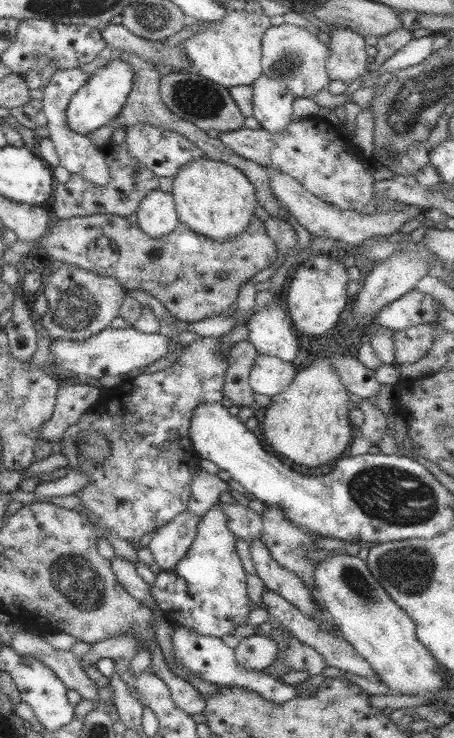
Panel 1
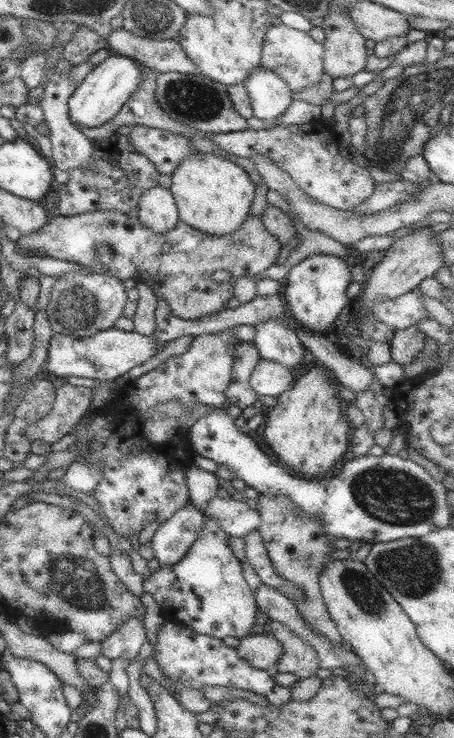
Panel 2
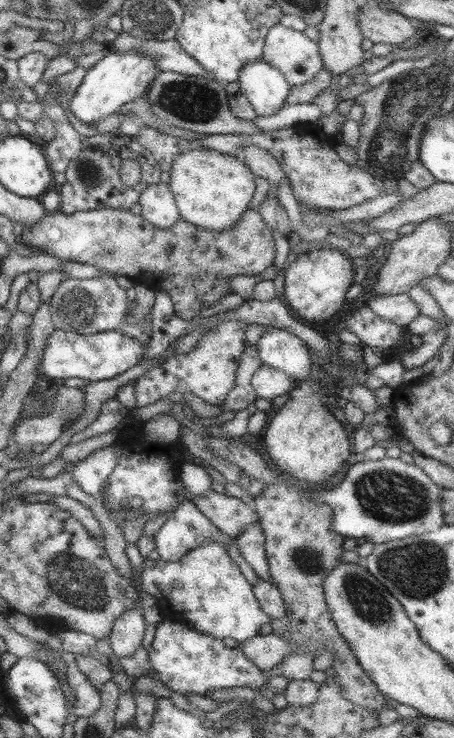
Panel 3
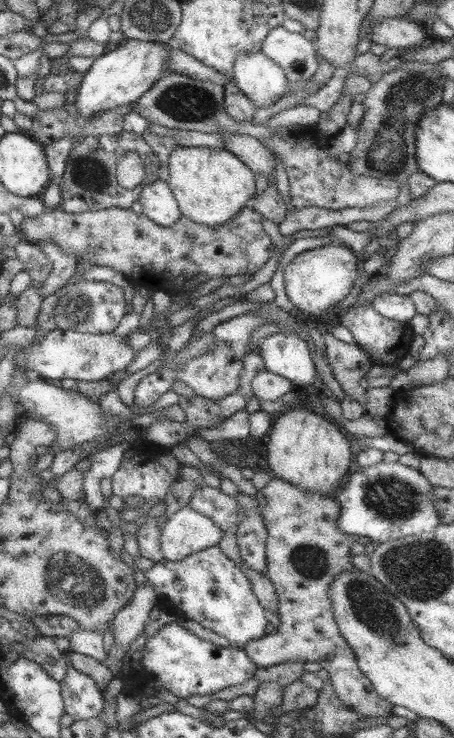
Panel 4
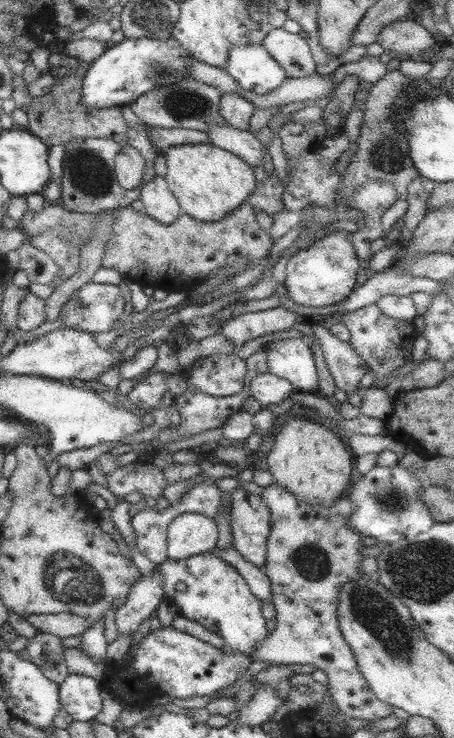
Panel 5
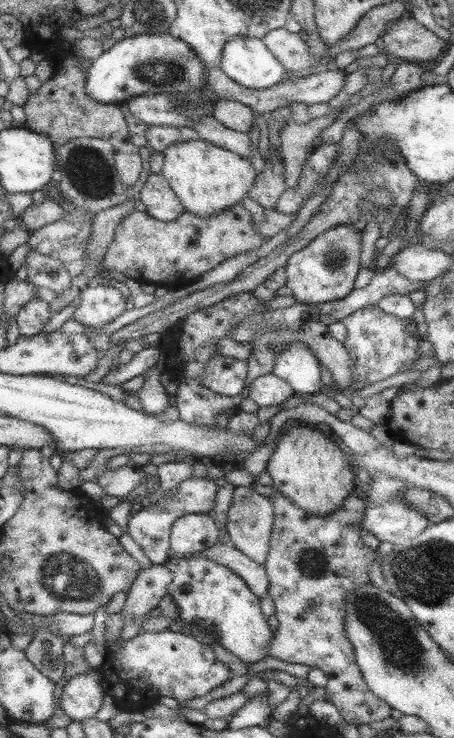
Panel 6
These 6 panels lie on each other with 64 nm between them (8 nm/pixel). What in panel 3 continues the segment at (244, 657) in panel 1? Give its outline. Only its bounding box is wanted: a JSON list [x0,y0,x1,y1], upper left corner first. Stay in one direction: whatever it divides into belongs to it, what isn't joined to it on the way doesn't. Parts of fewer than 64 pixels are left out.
[238,482,388,712]

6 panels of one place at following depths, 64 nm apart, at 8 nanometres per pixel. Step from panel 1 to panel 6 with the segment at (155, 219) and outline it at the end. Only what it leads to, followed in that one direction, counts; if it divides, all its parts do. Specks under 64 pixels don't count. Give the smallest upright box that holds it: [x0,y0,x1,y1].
[138,173,185,222]

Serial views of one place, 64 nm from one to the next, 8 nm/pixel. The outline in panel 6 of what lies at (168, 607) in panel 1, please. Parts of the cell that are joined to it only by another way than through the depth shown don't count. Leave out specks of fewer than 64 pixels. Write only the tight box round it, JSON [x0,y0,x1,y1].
[164,556,274,665]

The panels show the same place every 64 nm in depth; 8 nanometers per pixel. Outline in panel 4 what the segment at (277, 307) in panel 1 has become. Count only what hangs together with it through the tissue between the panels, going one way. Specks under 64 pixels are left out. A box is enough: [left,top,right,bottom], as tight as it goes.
[257,331,317,389]

